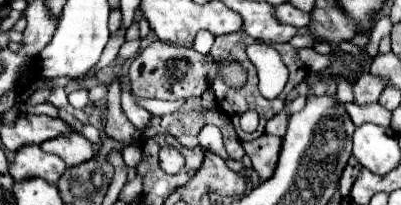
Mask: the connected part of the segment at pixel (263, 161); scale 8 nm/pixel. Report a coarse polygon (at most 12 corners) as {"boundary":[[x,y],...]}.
{"boundary":[[263,134],[250,143],[240,141],[256,173],[274,173],[282,137]]}

